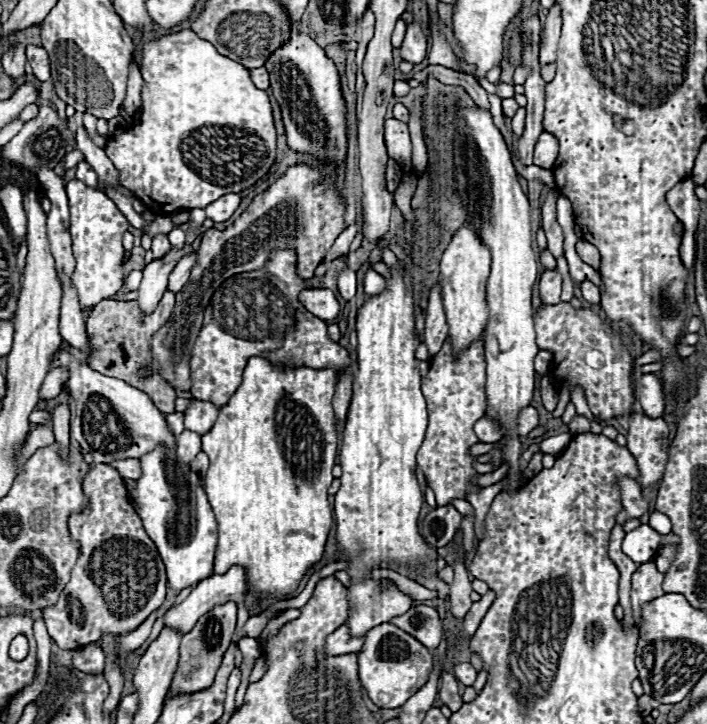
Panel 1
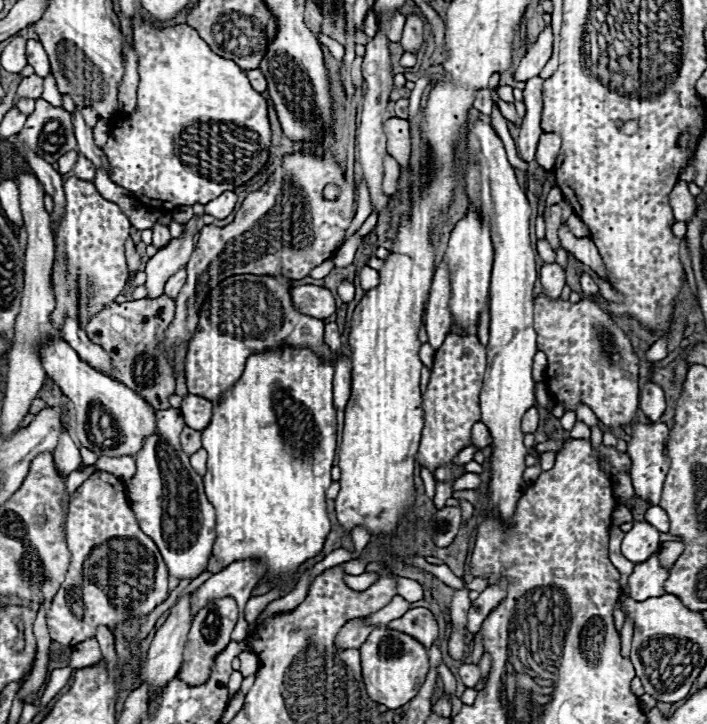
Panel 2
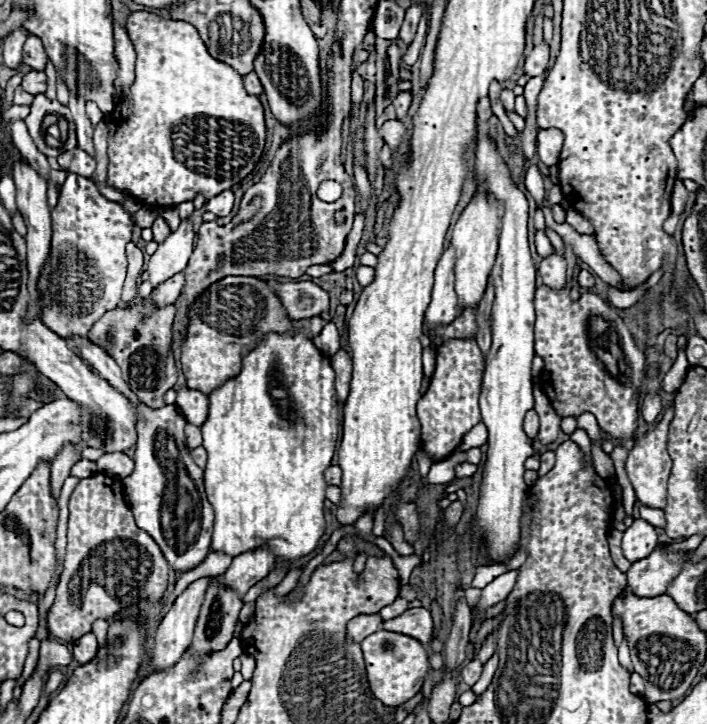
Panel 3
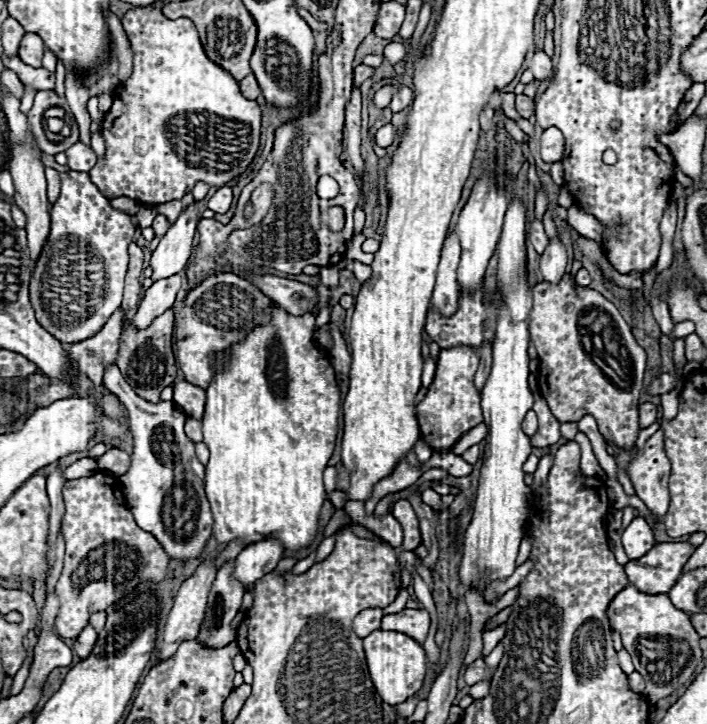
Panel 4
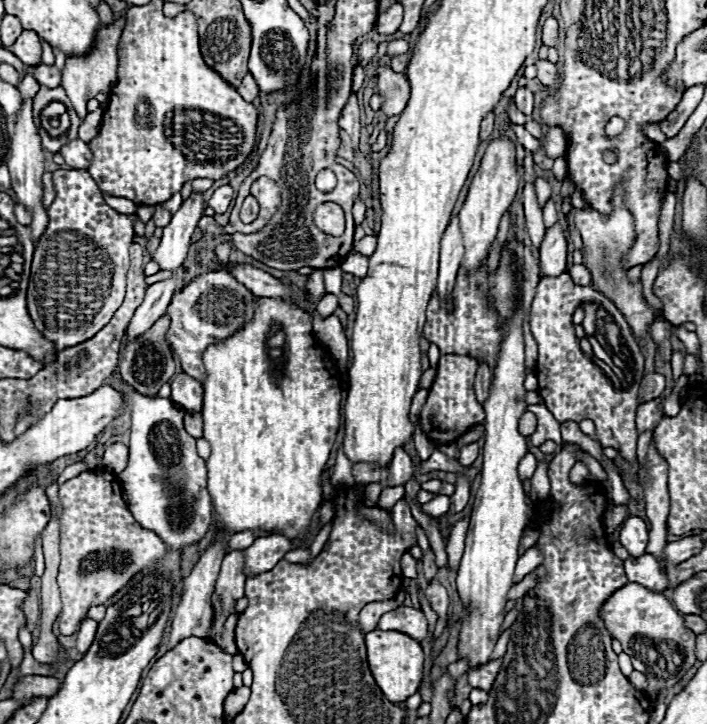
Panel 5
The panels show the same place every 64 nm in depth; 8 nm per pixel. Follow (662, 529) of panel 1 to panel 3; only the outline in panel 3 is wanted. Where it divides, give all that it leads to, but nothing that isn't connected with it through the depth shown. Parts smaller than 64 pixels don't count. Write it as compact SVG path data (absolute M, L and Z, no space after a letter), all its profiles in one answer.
M641 505L640 516L644 520L648 520L656 528L664 528L666 526L666 516L664 516L664 510L660 510L660 508L648 508L648 506Z

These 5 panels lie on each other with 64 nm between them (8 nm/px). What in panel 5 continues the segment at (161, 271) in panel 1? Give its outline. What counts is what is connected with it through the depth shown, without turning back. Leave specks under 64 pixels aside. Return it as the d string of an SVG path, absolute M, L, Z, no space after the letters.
M192 194L172 216L170 224L164 228L158 250L152 254L152 260L160 266L160 270L178 270L184 264L190 248L190 238L202 216L204 216L202 194Z

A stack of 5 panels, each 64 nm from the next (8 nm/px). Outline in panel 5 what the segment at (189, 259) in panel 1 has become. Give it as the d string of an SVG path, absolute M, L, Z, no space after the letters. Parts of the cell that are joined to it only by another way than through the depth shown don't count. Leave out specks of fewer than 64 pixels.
M176 276L148 286L144 302L136 308L128 324L128 336L140 336L140 332L146 332L168 310L174 290L176 290Z

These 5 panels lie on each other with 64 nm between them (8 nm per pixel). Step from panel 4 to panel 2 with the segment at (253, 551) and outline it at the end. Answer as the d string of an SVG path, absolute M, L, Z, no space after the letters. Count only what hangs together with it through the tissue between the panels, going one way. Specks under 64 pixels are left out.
M252 560L232 562L218 574L212 574L194 594L194 602L190 604L192 616L196 616L208 602L232 596L239 606L239 619L232 632L231 639L237 642L248 636L248 623L244 618L244 608L250 598L250 592L256 588L258 580L264 574L264 566Z

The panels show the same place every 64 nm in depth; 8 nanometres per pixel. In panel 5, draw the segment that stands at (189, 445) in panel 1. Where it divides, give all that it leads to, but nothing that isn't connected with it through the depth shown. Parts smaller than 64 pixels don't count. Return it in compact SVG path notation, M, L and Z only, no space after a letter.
M186 412L184 428L192 438L200 438L202 436L202 416L198 412Z

